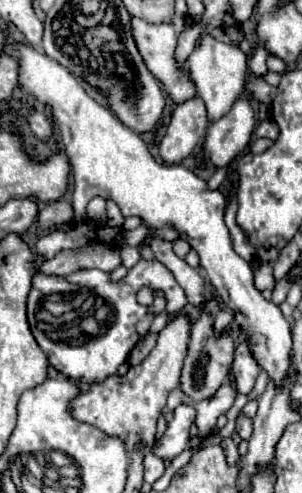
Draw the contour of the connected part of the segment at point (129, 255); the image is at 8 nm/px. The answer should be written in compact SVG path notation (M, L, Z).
M125 246L123 250L121 250L121 260L123 260L123 266L125 268L133 268L137 262L139 262L139 250L137 248L129 248L129 246Z

